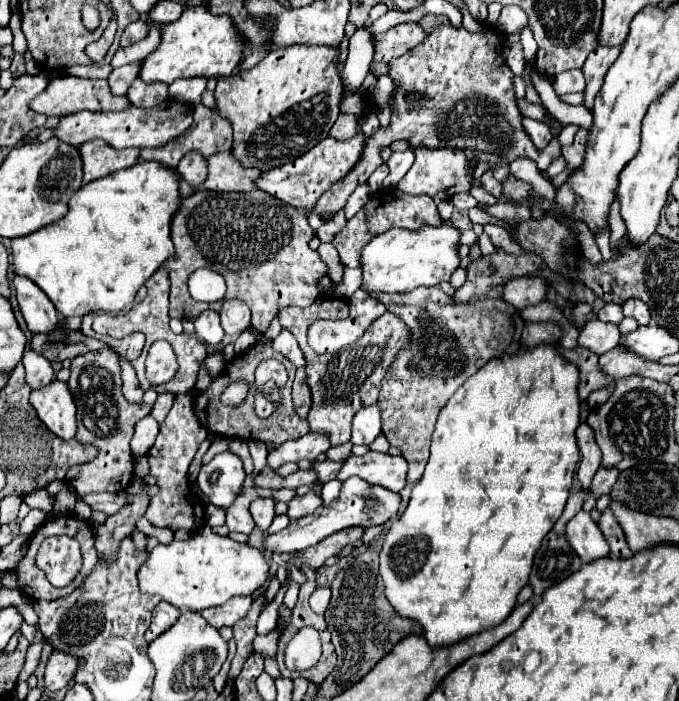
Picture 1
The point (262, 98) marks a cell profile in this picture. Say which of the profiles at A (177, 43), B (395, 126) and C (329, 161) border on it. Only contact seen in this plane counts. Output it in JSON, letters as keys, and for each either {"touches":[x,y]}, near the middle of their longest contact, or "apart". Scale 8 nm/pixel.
{"A":{"touches":[228,75]},"B":"apart","C":{"touches":[296,157]}}

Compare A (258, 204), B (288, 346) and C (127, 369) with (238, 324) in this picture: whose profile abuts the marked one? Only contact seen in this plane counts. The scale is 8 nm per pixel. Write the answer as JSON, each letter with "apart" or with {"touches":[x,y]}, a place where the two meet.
{"A":{"touches":[245,303]},"B":"apart","C":"apart"}

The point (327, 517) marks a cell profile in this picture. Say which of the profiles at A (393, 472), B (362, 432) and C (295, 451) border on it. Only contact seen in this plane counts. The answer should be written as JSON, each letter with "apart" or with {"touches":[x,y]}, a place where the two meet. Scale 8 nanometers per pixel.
{"A":{"touches":[371,484]},"B":"apart","C":"apart"}

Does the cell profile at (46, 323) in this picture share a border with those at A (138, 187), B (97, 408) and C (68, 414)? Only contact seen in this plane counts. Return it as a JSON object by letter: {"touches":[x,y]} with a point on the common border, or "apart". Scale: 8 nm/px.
{"A":{"touches":[42,292]},"B":"apart","C":"apart"}

